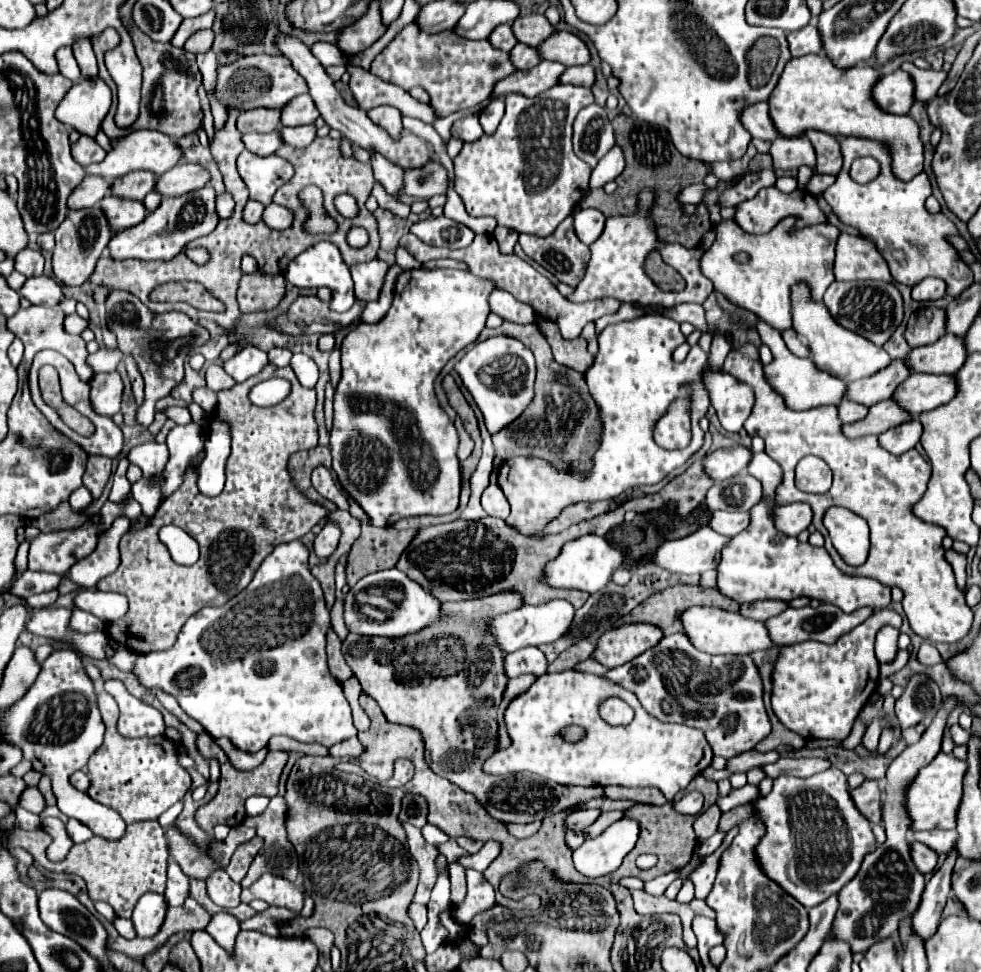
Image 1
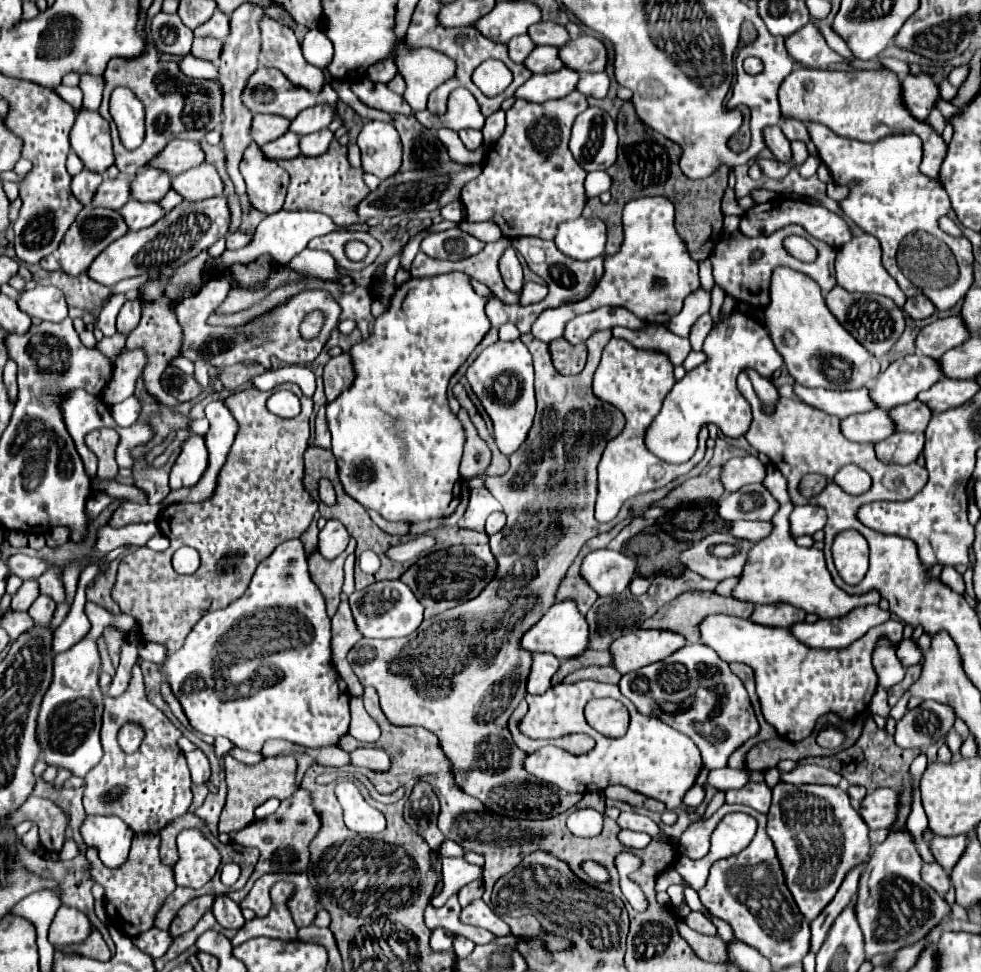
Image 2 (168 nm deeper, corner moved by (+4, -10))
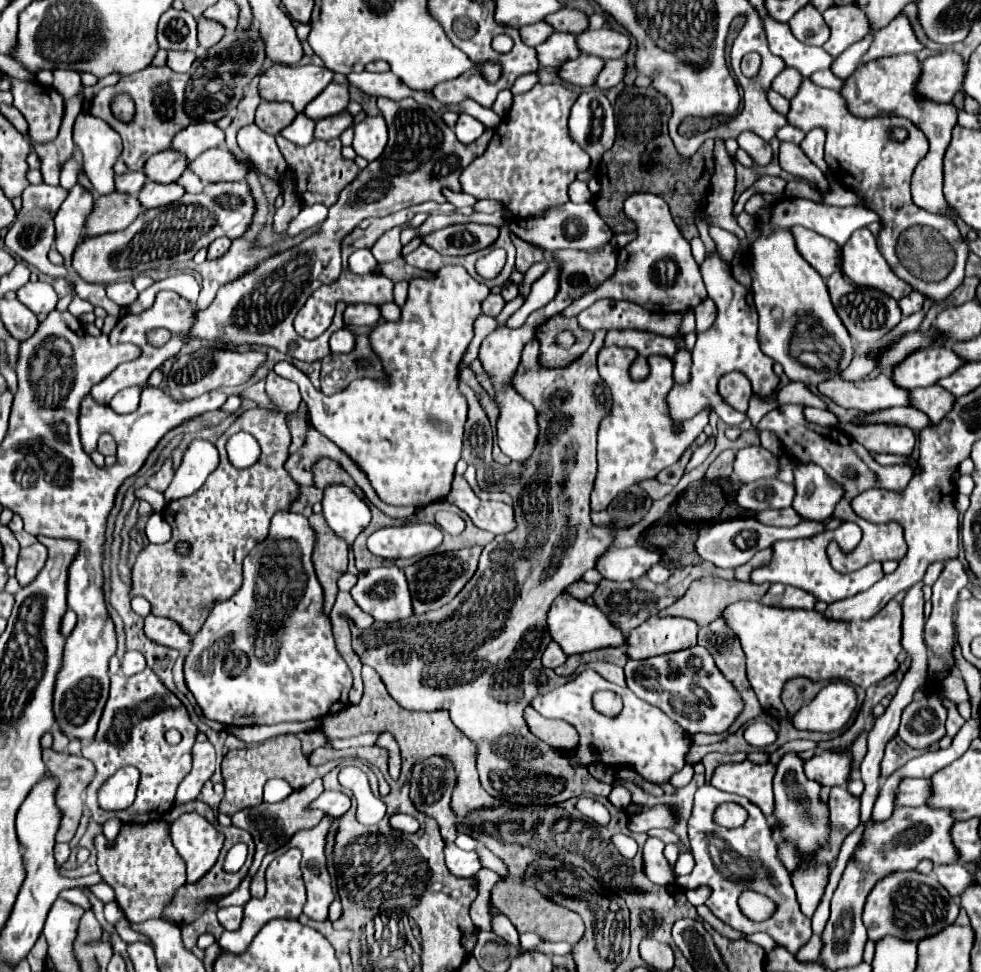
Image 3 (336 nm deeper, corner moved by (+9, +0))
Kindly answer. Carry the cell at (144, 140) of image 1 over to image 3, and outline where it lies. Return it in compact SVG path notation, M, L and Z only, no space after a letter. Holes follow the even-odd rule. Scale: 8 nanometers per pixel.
M215 122L191 124L189 128L181 130L173 138L173 144L171 144L171 148L185 152L185 156L189 156L189 160L195 160L201 152L215 148L215 146L225 146L225 132ZM189 140L195 140L195 142L189 144Z

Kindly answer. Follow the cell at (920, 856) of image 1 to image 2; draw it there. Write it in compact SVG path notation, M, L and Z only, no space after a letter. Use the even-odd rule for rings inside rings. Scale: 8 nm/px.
M926 862L922 866L922 880L940 894L946 894L950 888L950 878L946 870L942 870L942 866L938 866L936 862Z

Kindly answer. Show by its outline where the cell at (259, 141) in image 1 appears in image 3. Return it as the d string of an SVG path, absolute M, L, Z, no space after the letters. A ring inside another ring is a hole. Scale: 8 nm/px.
M303 112L293 120L293 124L289 124L289 128L285 128L281 134L289 140L291 138L291 142L295 144L309 144L315 136L313 136L313 132L315 132L315 122L311 120L311 118L307 118Z

